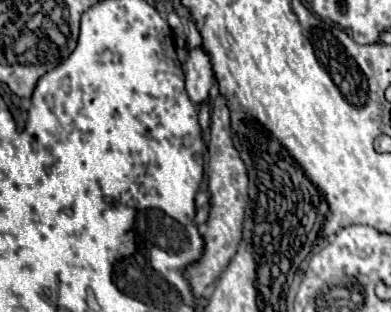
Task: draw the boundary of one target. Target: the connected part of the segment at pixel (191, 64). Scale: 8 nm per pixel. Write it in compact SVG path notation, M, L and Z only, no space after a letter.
M202 46L190 50L190 56L184 64L184 74L186 74L186 92L190 100L196 104L206 100L208 90L214 82L214 74L210 64L210 54L202 50Z

